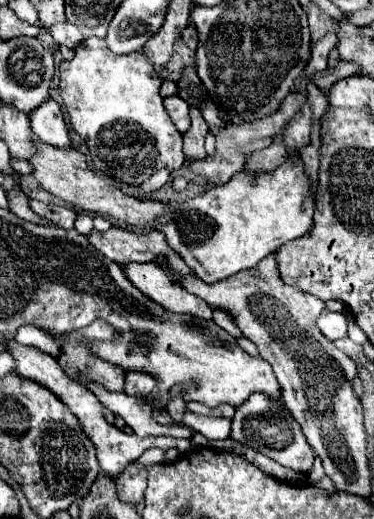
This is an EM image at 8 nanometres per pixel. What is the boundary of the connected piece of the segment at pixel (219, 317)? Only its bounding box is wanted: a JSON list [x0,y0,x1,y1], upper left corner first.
[213,307,241,337]

